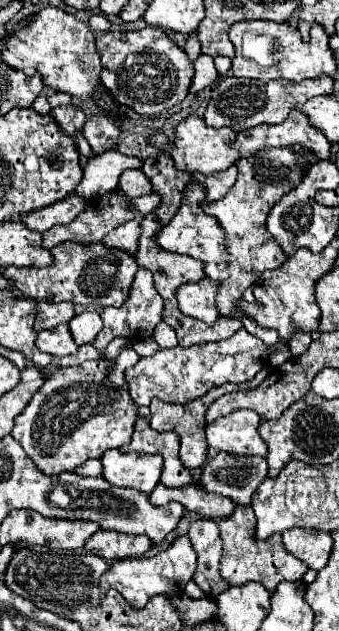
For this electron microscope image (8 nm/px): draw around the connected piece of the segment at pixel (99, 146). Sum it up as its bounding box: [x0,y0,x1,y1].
[84,114,120,154]

